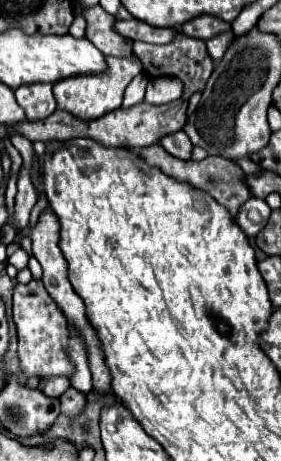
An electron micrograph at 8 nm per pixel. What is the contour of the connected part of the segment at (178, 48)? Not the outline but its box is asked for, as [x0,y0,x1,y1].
[133,35,213,99]

